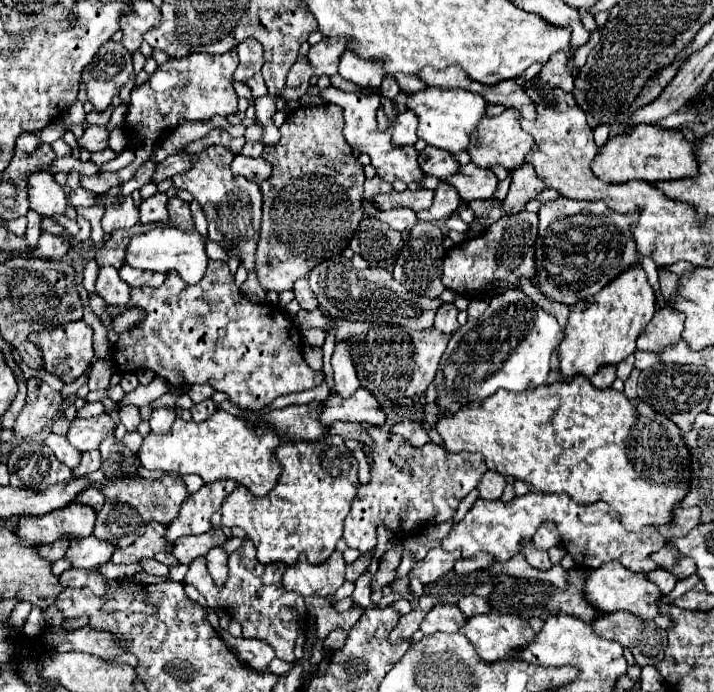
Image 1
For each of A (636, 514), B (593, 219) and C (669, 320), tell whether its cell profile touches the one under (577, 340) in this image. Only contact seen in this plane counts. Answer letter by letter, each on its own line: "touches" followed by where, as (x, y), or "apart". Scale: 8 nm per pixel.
A: touches (577, 376)
B: touches (604, 285)
C: touches (643, 328)

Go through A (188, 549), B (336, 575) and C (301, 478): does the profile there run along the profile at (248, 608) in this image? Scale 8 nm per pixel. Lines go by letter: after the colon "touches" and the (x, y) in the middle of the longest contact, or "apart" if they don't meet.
A: touches (196, 558)
B: touches (286, 589)
C: touches (256, 554)

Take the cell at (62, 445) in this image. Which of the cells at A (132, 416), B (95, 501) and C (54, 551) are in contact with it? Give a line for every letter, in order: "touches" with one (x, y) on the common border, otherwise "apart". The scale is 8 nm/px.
A: apart
B: apart
C: apart

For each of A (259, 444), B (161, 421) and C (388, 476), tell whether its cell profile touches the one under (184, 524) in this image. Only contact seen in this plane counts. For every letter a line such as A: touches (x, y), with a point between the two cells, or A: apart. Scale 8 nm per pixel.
A: touches (224, 479)
B: apart
C: apart

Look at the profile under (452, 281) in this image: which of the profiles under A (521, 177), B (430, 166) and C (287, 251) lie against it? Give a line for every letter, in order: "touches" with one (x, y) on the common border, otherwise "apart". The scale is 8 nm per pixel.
A: touches (514, 213)
B: apart
C: apart

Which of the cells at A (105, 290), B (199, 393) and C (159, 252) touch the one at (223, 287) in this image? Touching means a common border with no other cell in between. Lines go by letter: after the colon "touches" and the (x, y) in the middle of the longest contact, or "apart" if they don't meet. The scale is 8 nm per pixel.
A: touches (129, 298)
B: touches (200, 383)
C: touches (184, 281)

